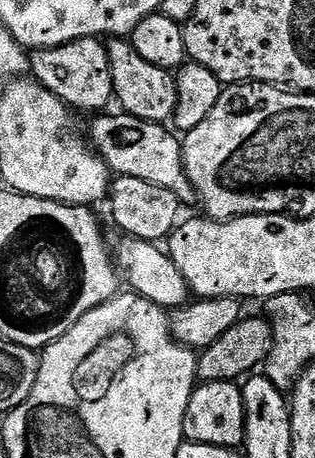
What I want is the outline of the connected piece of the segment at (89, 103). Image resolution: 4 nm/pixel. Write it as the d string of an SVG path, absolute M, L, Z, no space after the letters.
M84 38L55 48L34 50L31 54L32 77L74 111L104 111L108 107L105 105L114 101L113 81L109 67L110 51L105 50L104 46L106 45L102 39Z

